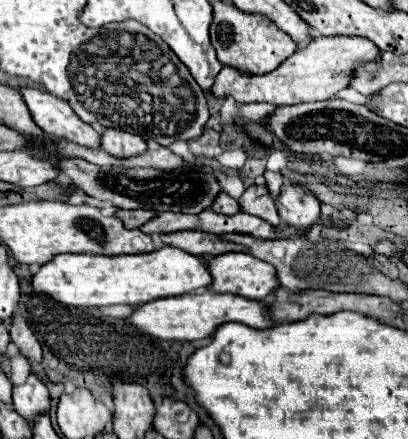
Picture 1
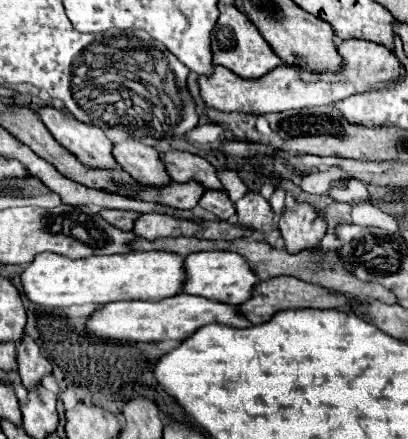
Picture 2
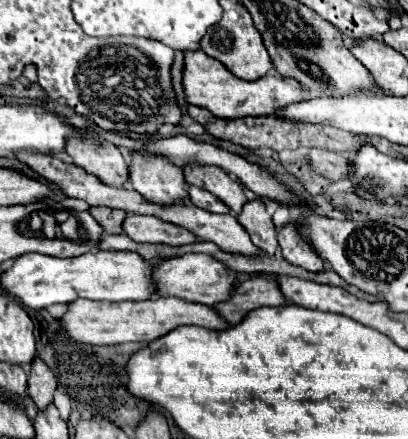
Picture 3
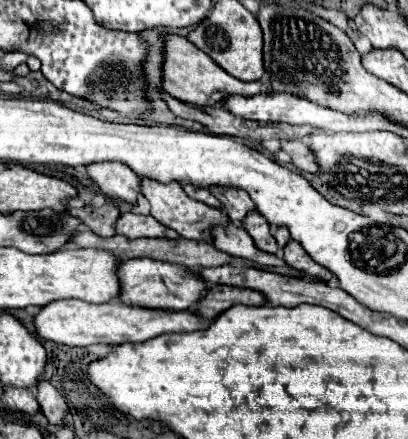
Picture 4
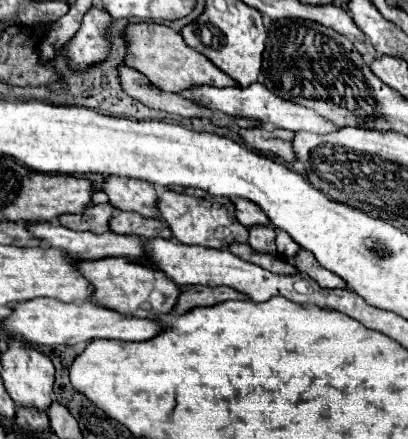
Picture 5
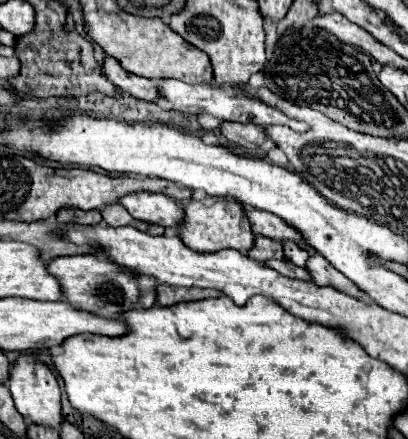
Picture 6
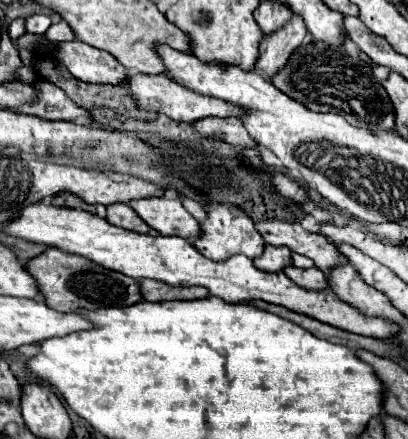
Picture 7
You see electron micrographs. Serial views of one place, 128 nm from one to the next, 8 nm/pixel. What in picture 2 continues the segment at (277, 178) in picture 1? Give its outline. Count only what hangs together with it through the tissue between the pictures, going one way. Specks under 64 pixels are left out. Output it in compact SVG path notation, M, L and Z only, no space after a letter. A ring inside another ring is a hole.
M282 188L274 190L274 194L270 198L270 206L276 212L276 216L282 216L282 212L284 212L284 190Z

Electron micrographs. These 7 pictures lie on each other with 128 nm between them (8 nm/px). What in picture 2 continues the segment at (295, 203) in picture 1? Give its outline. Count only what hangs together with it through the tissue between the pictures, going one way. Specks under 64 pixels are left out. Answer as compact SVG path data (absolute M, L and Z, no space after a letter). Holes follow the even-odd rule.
M296 204L294 210L284 210L278 230L290 254L312 250L326 234L326 220L322 220L310 204Z

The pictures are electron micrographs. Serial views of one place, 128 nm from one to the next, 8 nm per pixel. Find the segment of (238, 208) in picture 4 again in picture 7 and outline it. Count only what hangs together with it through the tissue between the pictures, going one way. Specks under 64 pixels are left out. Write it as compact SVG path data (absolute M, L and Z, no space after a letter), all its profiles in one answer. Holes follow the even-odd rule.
M258 222L258 232L264 236L264 240L272 246L286 246L296 254L304 254L316 262L316 266L322 272L332 272L332 268L348 264L348 258L338 252L336 244L326 240L320 234L306 232L298 222Z

